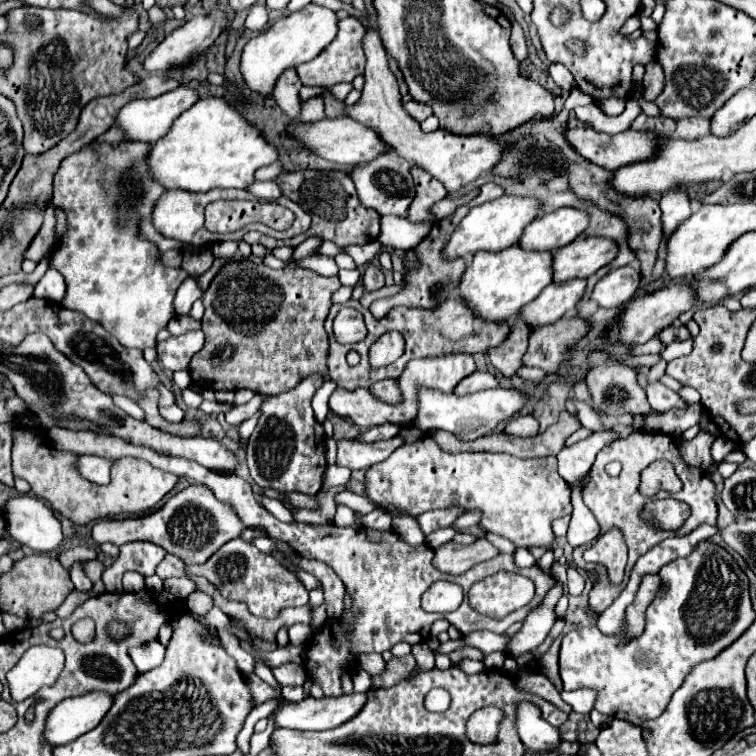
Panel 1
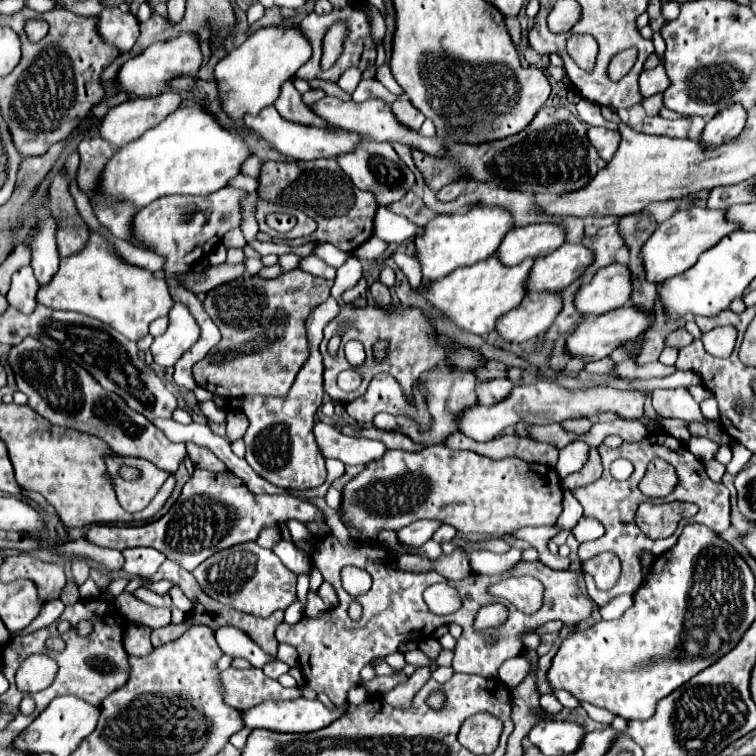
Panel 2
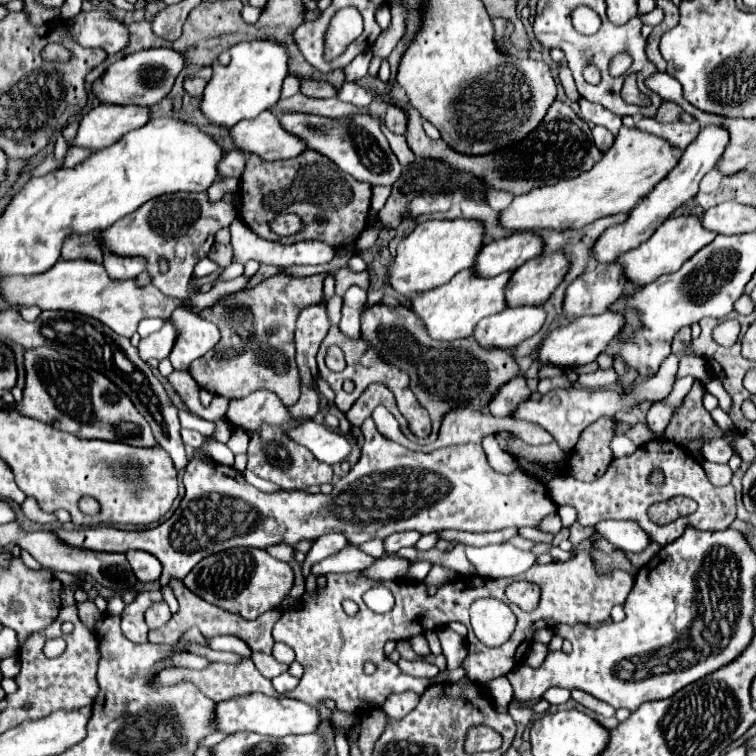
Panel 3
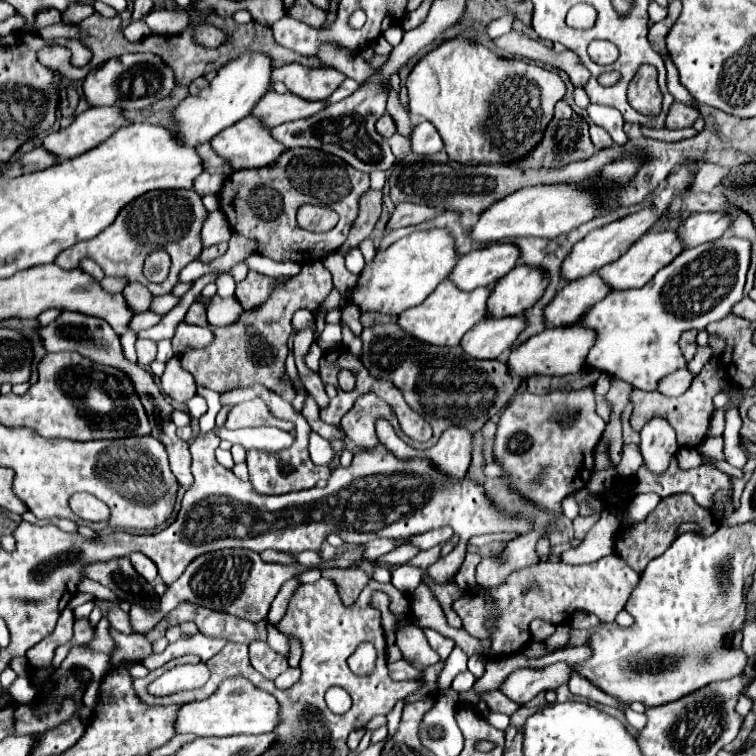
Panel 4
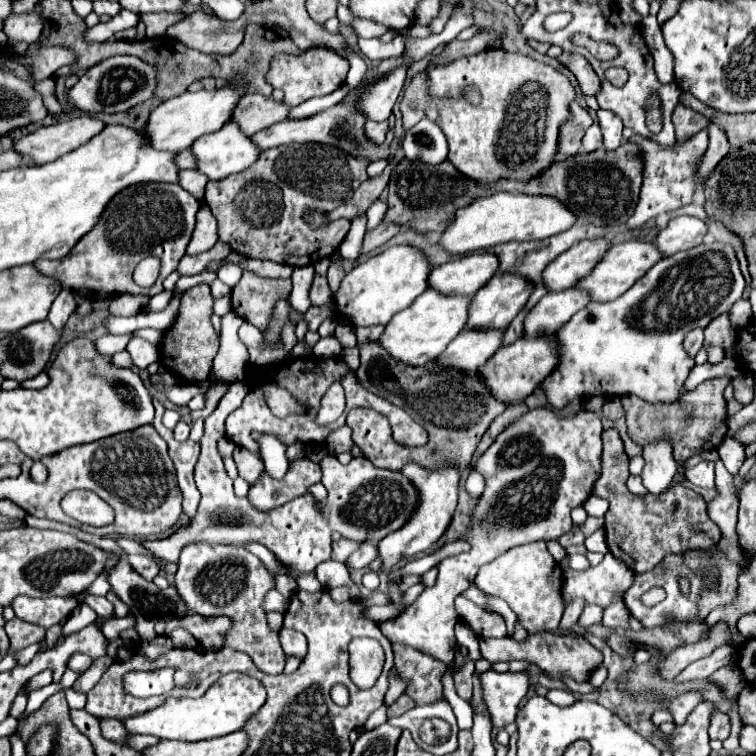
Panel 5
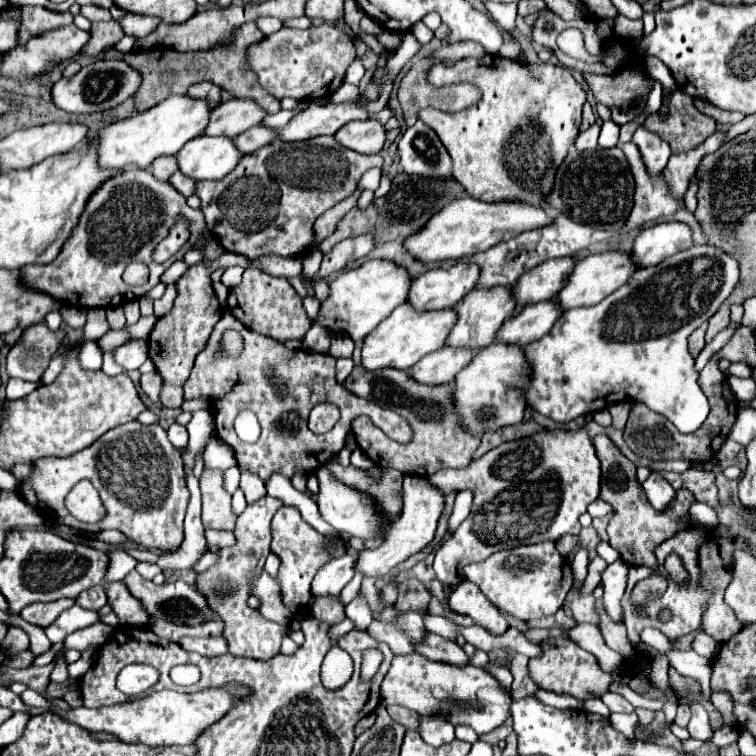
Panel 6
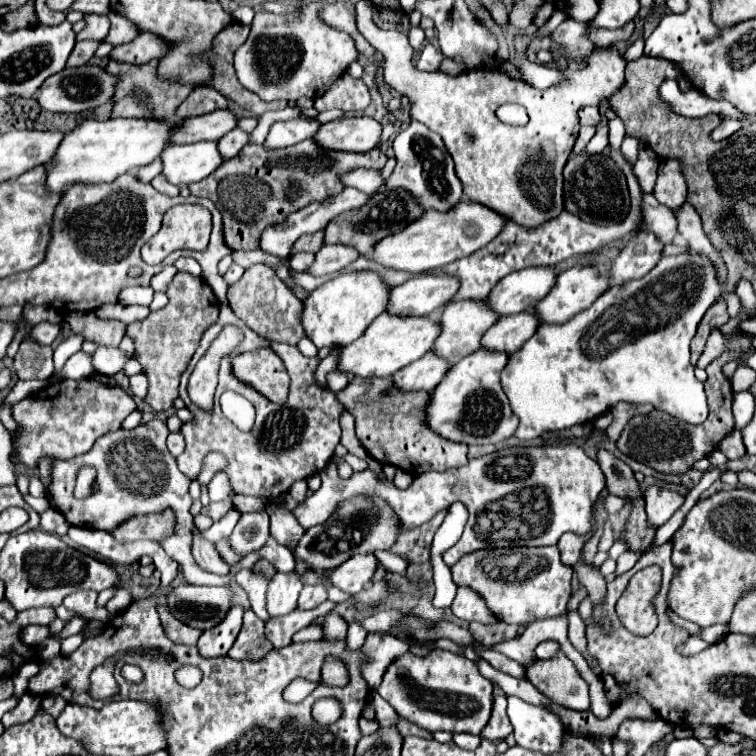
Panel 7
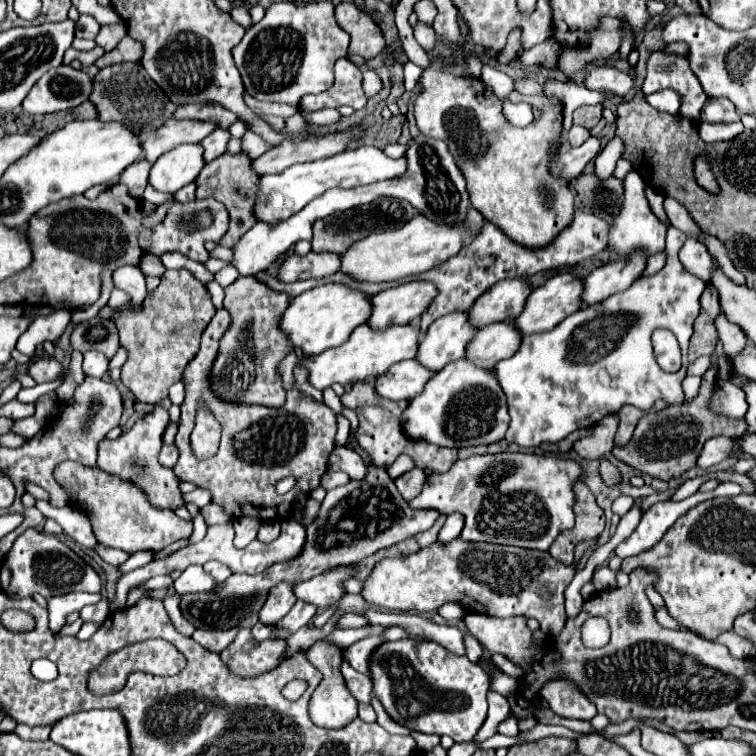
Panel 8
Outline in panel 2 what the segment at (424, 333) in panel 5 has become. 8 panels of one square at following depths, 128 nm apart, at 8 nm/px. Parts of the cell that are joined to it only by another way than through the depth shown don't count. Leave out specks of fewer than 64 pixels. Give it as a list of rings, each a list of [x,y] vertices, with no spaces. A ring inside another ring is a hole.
[[[394,252],[391,257],[398,264],[398,268],[408,276],[410,286],[418,288],[418,266],[416,266],[416,258],[406,256],[406,254],[398,254],[398,252]],[[490,256],[486,260],[480,260],[466,268],[456,268],[448,276],[436,280],[430,284],[428,294],[424,298],[438,308],[444,316],[448,316],[452,322],[456,322],[458,328],[474,332],[474,334],[490,334],[496,328],[496,322],[516,308],[522,298],[526,296],[526,280],[530,274],[534,260],[526,258],[524,262],[516,266],[504,266],[498,256]]]

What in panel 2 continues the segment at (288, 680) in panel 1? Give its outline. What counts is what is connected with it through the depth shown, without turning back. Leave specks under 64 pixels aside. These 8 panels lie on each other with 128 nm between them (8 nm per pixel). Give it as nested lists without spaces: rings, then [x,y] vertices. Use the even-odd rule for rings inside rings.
[[[274,660],[272,664],[266,664],[262,670],[264,670],[266,676],[270,676],[270,678],[278,678],[278,676],[286,674],[286,672],[290,670],[290,666],[284,664],[284,662],[280,662],[280,660]]]

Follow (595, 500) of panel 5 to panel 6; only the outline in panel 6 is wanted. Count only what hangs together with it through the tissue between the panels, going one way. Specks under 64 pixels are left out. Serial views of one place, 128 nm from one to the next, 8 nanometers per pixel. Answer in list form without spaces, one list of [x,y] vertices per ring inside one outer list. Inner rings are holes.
[[[600,498],[594,500],[590,506],[588,506],[588,514],[592,518],[600,518],[600,516],[610,516],[612,514],[612,506],[610,504],[604,504]]]

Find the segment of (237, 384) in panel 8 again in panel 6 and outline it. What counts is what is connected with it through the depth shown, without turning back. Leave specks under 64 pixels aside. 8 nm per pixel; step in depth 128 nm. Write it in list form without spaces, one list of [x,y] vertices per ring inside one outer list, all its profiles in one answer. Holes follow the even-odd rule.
[[[258,268],[244,270],[242,282],[230,290],[228,294],[230,312],[250,330],[264,334],[274,340],[302,340],[304,334],[310,330],[310,320],[304,312],[302,298],[296,294],[292,284],[286,278],[270,276]]]

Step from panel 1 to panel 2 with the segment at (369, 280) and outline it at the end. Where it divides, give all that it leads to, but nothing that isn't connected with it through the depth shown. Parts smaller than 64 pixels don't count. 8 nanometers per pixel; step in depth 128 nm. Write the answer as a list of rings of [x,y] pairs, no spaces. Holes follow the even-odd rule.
[[[372,282],[370,286],[370,294],[374,296],[374,300],[382,306],[382,308],[390,308],[390,292],[388,292],[388,286],[384,286],[382,282]]]

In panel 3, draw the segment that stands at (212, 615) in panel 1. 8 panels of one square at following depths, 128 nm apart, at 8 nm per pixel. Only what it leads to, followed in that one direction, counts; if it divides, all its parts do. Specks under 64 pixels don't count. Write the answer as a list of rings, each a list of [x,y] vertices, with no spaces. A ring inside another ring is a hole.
[[[216,636],[208,640],[212,650],[224,650],[224,652],[236,652],[244,658],[252,656],[252,650],[248,648],[248,644],[244,644],[244,640],[238,640],[236,636]]]

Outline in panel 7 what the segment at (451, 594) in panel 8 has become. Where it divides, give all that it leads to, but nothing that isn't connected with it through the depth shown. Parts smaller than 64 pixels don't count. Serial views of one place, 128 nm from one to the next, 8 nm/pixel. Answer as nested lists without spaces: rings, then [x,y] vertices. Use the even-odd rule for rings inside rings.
[[[556,546],[488,548],[472,552],[452,566],[454,582],[476,590],[498,620],[508,624],[526,624],[564,614],[572,592],[572,572],[574,570],[560,562]]]

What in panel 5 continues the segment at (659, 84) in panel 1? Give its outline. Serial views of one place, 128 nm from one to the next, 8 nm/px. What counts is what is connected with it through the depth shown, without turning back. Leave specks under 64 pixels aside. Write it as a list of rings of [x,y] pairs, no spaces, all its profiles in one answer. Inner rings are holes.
[[[682,104],[676,106],[672,114],[672,122],[676,128],[676,140],[686,140],[688,136],[700,132],[704,126],[708,126],[708,118],[702,116],[700,112],[694,112],[692,108],[686,108]]]

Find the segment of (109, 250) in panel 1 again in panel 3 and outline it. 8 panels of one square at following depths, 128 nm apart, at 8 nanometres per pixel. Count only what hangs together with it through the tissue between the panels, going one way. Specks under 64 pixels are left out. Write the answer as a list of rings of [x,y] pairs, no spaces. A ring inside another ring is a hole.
[[[58,260],[54,264],[54,268],[50,268],[48,272],[44,274],[36,274],[36,276],[6,276],[2,280],[2,294],[4,298],[14,304],[14,306],[38,306],[42,310],[68,310],[68,312],[80,312],[84,316],[92,316],[96,320],[100,320],[102,324],[110,326],[116,334],[120,336],[126,336],[130,338],[136,328],[138,328],[138,322],[144,320],[144,318],[162,318],[162,320],[168,320],[170,314],[174,312],[176,308],[176,300],[164,296],[156,286],[144,286],[140,288],[136,284],[136,278],[130,278],[130,280],[114,280],[108,276],[108,272],[104,270],[102,264],[98,262],[92,262],[92,260]]]

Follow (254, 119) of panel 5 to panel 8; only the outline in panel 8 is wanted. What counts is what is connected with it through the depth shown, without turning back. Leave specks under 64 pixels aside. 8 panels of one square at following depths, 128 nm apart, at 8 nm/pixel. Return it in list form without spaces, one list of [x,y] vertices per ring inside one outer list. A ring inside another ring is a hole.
[[[168,118],[158,130],[148,134],[144,142],[144,156],[150,162],[156,162],[162,154],[170,152],[180,144],[196,144],[202,142],[208,134],[218,128],[216,122],[202,120],[176,120]]]

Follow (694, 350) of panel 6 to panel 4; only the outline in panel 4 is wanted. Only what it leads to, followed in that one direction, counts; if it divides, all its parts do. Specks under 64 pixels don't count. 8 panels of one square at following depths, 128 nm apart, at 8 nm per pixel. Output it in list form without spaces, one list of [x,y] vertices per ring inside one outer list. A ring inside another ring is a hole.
[[[686,330],[680,338],[680,350],[684,354],[684,358],[690,358],[694,356],[694,350],[696,350],[696,334],[698,330]]]

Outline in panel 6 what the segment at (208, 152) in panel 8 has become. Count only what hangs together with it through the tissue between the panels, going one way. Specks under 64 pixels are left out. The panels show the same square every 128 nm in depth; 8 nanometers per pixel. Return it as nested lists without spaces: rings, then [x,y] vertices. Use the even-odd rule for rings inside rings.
[[[256,126],[256,128],[250,128],[248,132],[236,136],[236,146],[240,148],[240,152],[244,154],[250,154],[250,152],[256,152],[258,148],[274,142],[278,138],[278,132],[274,128],[268,128],[268,126]]]

